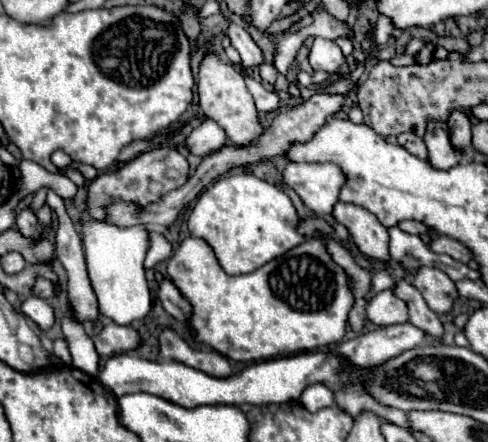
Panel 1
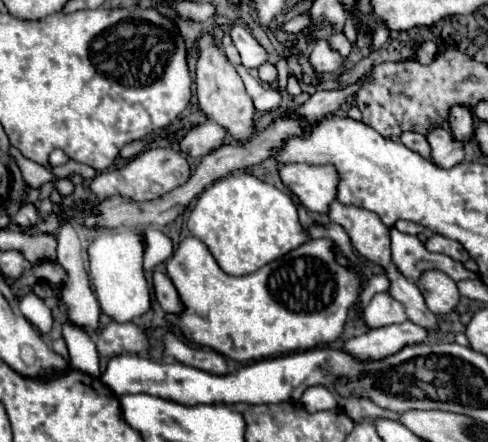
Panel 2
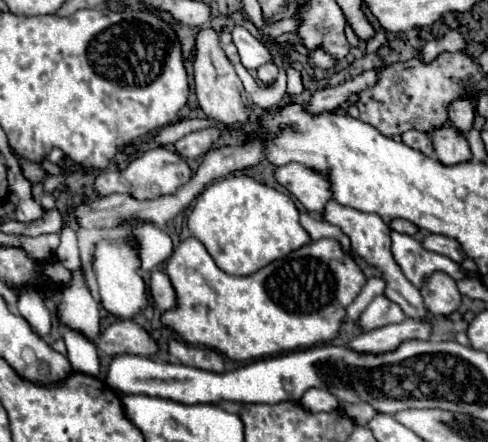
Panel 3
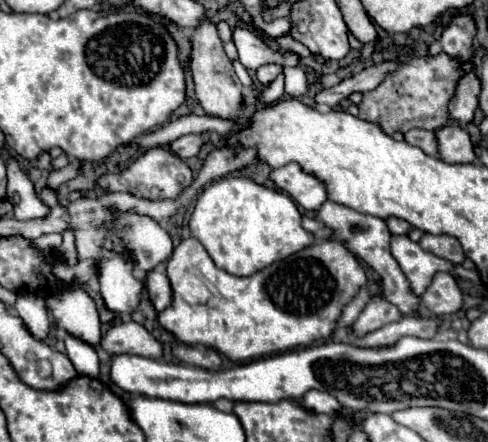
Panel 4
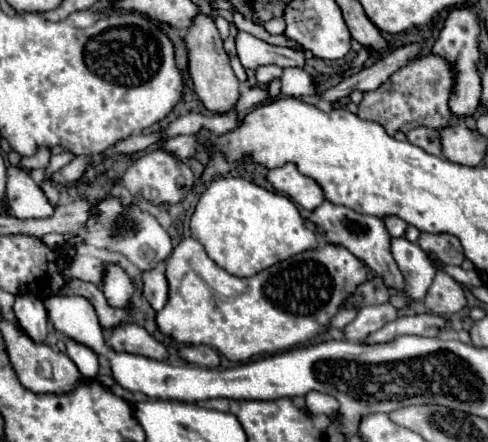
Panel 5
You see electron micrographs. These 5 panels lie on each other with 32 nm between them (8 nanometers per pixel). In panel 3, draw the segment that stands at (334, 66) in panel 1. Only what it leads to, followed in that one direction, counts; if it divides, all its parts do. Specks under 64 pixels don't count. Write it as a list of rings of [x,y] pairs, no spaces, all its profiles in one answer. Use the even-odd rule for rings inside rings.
[[[316,50],[316,52],[312,52],[312,62],[318,66],[318,68],[324,68],[324,70],[328,70],[328,68],[332,68],[334,66],[334,58],[332,56],[328,56],[324,50]]]

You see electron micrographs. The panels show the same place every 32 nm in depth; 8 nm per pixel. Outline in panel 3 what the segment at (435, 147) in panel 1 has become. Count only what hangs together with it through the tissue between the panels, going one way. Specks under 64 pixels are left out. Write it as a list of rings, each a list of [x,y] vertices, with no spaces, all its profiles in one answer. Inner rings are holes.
[[[442,126],[432,132],[432,142],[436,144],[436,158],[442,164],[460,164],[472,160],[470,144],[464,132],[454,126]]]

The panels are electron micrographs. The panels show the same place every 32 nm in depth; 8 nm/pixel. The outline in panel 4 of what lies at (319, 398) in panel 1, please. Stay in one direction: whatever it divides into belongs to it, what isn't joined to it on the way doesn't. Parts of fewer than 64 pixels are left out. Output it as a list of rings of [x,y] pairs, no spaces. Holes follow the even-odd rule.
[[[312,390],[304,394],[304,408],[314,414],[336,414],[340,410],[340,404],[328,392]]]

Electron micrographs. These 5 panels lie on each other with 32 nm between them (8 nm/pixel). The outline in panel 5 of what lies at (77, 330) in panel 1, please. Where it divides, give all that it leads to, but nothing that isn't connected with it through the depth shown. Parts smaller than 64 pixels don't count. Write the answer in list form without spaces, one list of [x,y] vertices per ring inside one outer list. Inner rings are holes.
[[[66,340],[66,348],[68,348],[70,360],[78,366],[78,370],[84,374],[84,378],[96,378],[96,374],[98,374],[98,356],[90,348],[86,348],[86,346],[82,346],[74,340]]]

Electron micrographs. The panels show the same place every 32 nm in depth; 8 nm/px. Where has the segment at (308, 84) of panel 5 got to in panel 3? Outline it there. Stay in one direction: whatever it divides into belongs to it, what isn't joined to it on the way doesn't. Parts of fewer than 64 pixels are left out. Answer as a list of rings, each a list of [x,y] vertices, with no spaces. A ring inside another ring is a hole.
[[[286,66],[286,76],[288,76],[288,94],[290,96],[298,96],[304,92],[304,80],[302,80],[302,72],[292,68],[292,66]]]

